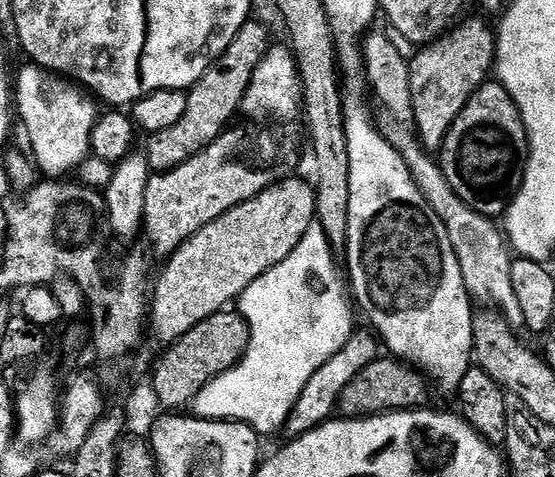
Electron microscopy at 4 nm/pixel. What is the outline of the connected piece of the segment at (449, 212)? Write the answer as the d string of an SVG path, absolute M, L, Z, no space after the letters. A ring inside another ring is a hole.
M379 121L378 127L385 140L399 152L400 157L412 178L415 180L420 193L428 200L428 205L438 214L438 218L444 223L444 229L452 249L456 255L456 261L460 263L462 278L469 296L480 306L488 306L493 300L495 307L499 309L508 324L519 325L522 321L522 310L518 306L518 298L514 294L514 288L510 282L510 270L512 269L513 257L510 255L509 245L506 243L506 236L499 227L496 228L491 219L478 214L446 182L439 163L428 152L420 146L417 137L411 131L403 132L396 124L390 121ZM509 252L509 256L508 256Z

